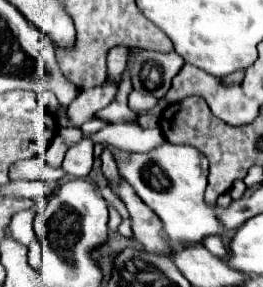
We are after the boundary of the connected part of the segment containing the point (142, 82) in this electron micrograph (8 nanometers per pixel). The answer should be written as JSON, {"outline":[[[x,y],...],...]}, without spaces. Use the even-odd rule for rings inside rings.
{"outline":[[[141,50],[135,56],[135,62],[131,66],[131,80],[135,90],[153,92],[155,96],[165,96],[165,92],[171,88],[173,76],[181,70],[183,58],[177,52],[153,52],[153,50]]]}

